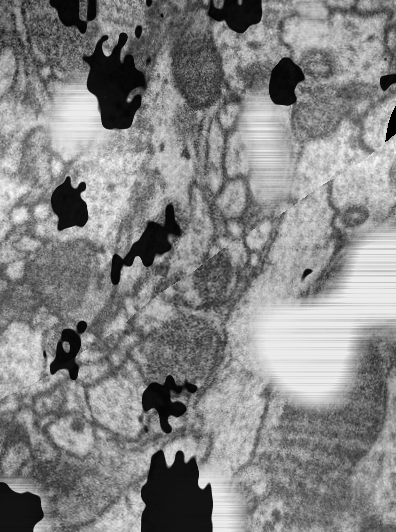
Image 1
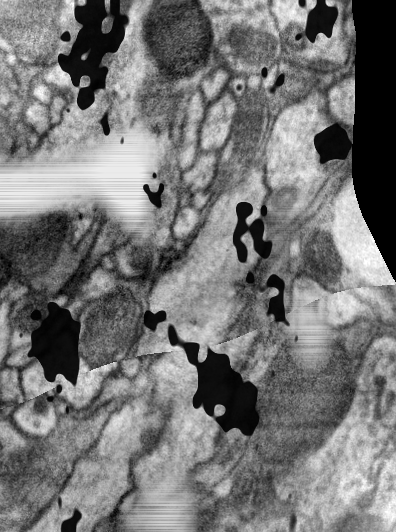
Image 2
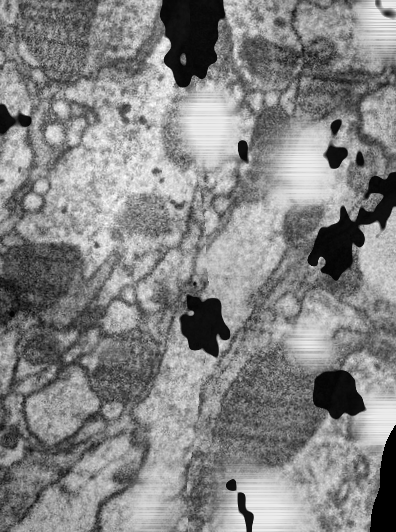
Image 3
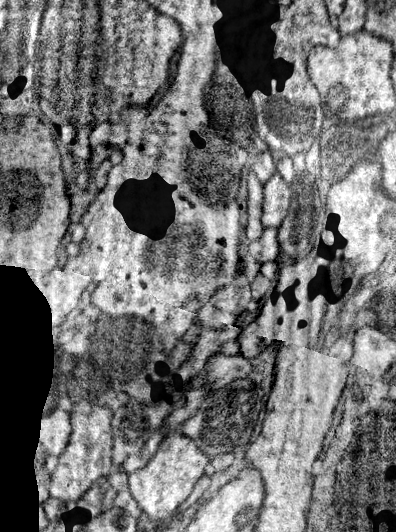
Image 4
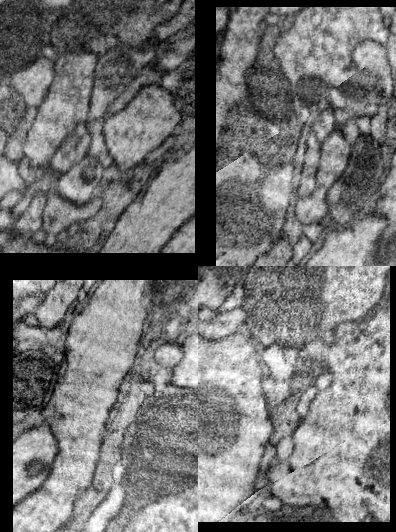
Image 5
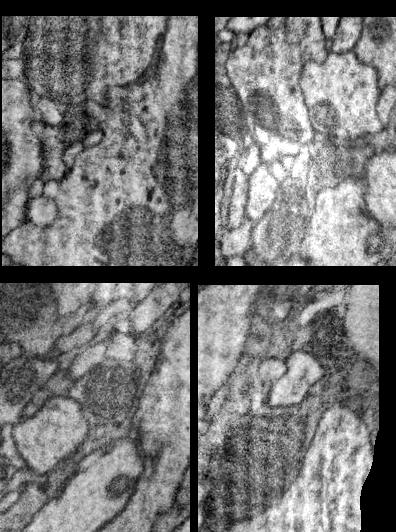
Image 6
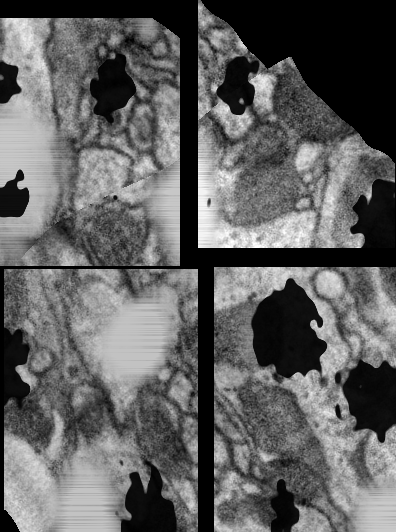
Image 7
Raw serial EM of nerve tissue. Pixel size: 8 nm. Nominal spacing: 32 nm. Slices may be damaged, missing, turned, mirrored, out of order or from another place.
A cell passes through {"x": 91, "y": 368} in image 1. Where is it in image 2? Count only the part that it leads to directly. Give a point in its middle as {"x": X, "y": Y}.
{"x": 19, "y": 359}

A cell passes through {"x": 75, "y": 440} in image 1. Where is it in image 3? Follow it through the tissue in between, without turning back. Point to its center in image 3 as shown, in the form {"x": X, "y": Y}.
{"x": 4, "y": 448}

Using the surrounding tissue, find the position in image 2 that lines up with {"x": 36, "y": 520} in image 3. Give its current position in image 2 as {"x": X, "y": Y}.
{"x": 76, "y": 488}

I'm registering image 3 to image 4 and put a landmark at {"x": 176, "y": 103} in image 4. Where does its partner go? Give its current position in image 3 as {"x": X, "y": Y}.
{"x": 157, "y": 64}

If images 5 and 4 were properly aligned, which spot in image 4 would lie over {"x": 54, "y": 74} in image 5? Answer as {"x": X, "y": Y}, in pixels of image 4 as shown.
{"x": 73, "y": 425}

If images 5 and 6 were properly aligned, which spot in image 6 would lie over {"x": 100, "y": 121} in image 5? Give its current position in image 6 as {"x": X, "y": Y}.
{"x": 9, "y": 424}

